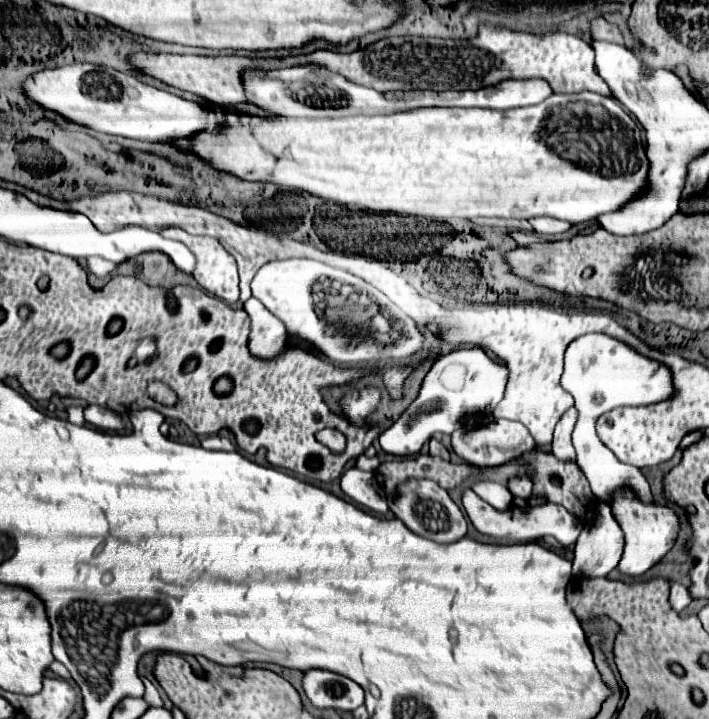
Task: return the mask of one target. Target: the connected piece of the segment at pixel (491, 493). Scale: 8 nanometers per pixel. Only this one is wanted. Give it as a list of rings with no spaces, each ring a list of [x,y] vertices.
[[[477,481],[473,483],[471,487],[483,501],[491,503],[495,509],[499,511],[505,511],[509,505],[511,505],[511,491],[507,489],[507,485],[503,483],[493,483],[493,481]]]

